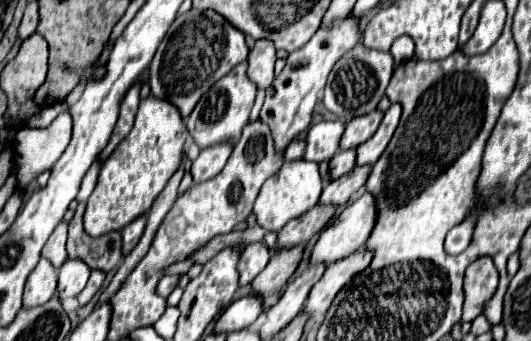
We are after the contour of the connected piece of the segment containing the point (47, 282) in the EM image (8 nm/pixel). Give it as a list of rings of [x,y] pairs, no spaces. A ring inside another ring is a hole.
[[[40,258],[38,266],[28,276],[28,286],[24,288],[24,298],[22,298],[24,308],[40,306],[56,294],[56,284],[58,284],[56,274],[58,274],[56,268],[50,266],[46,258]]]

